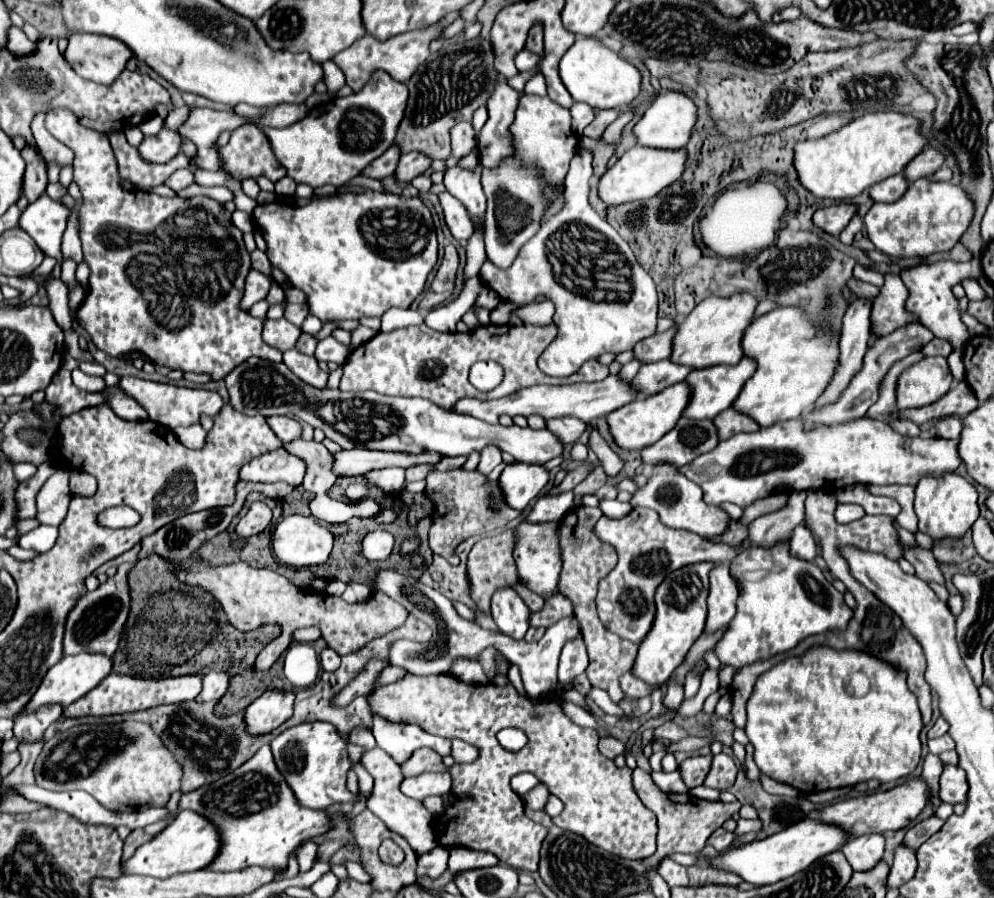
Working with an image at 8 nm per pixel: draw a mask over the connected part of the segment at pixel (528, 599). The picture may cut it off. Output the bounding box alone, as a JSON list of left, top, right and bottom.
[515,584,543,610]

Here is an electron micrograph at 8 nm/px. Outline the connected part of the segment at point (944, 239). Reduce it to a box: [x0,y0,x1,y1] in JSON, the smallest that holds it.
[865,178,975,258]

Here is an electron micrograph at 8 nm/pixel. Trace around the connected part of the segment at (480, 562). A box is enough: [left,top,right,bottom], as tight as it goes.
[467,530,519,612]

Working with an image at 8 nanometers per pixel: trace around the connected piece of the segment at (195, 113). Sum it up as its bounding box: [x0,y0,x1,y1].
[179,108,251,170]

